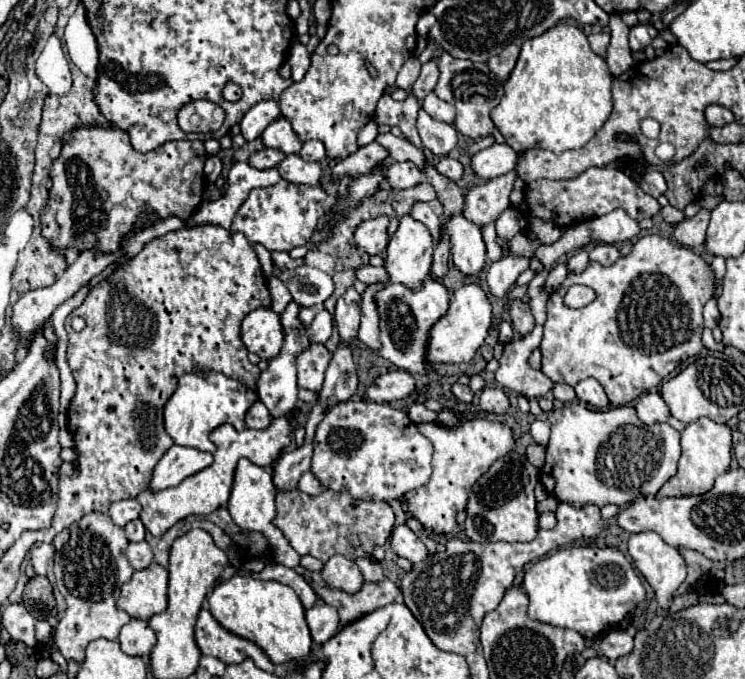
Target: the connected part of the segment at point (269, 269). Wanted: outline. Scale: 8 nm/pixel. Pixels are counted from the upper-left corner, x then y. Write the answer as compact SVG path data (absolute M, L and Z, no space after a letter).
M254 244L254 250L256 250L256 254L258 254L258 258L260 258L260 264L262 264L262 270L264 270L264 276L272 276L272 272L274 272L274 266L272 266L272 254L270 254L270 250L266 250L262 244Z

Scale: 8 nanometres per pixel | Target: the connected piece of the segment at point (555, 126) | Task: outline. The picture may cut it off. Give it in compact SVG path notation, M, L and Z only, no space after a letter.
M560 22L522 44L518 62L504 82L504 96L490 116L518 154L534 146L546 146L560 154L586 146L608 120L612 112L610 86L612 74L604 58L592 52L586 34L574 24Z

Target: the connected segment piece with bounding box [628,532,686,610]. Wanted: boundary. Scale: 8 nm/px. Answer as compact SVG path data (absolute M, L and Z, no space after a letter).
M640 532L640 534L630 534L630 538L628 538L628 554L632 556L636 568L642 572L646 582L654 588L658 606L662 610L668 610L674 590L678 590L678 586L686 578L686 562L680 556L678 548L668 546L656 532Z

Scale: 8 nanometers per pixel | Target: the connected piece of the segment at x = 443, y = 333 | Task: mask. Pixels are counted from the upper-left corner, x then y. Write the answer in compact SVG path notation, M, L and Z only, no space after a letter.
M466 284L466 286L458 288L450 298L448 312L428 332L426 362L428 364L442 364L442 362L468 362L468 360L472 360L476 350L484 344L484 338L488 336L490 322L492 322L492 306L488 302L486 292L478 284Z

